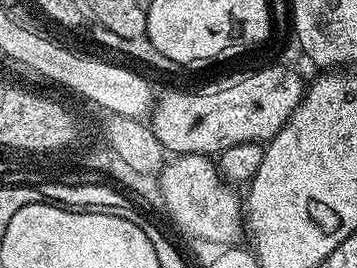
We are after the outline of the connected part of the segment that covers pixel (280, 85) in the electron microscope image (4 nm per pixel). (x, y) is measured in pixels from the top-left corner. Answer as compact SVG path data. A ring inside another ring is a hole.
M274 63L271 70L266 70L260 77L252 77L244 81L244 85L238 85L230 91L210 95L210 97L193 96L184 89L177 89L174 93L168 93L155 102L155 108L150 116L150 124L154 135L163 143L169 154L179 155L181 153L202 154L213 156L220 154L227 147L237 143L258 141L266 143L281 129L288 121L292 111L297 108L306 88L305 81L294 73L284 63Z

